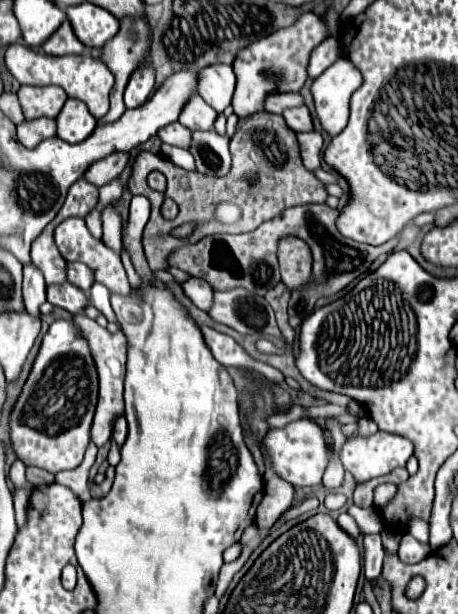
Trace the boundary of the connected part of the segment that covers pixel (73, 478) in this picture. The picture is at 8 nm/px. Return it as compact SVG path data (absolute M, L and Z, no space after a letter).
M89 442L83 462L81 462L75 470L59 472L59 474L55 476L55 482L69 486L69 488L71 488L71 490L73 490L73 492L83 500L83 502L87 502L87 500L91 498L87 478L89 478L89 468L91 468L91 466L93 466L93 462L95 462L95 456L97 456L97 446L95 446L93 442Z

